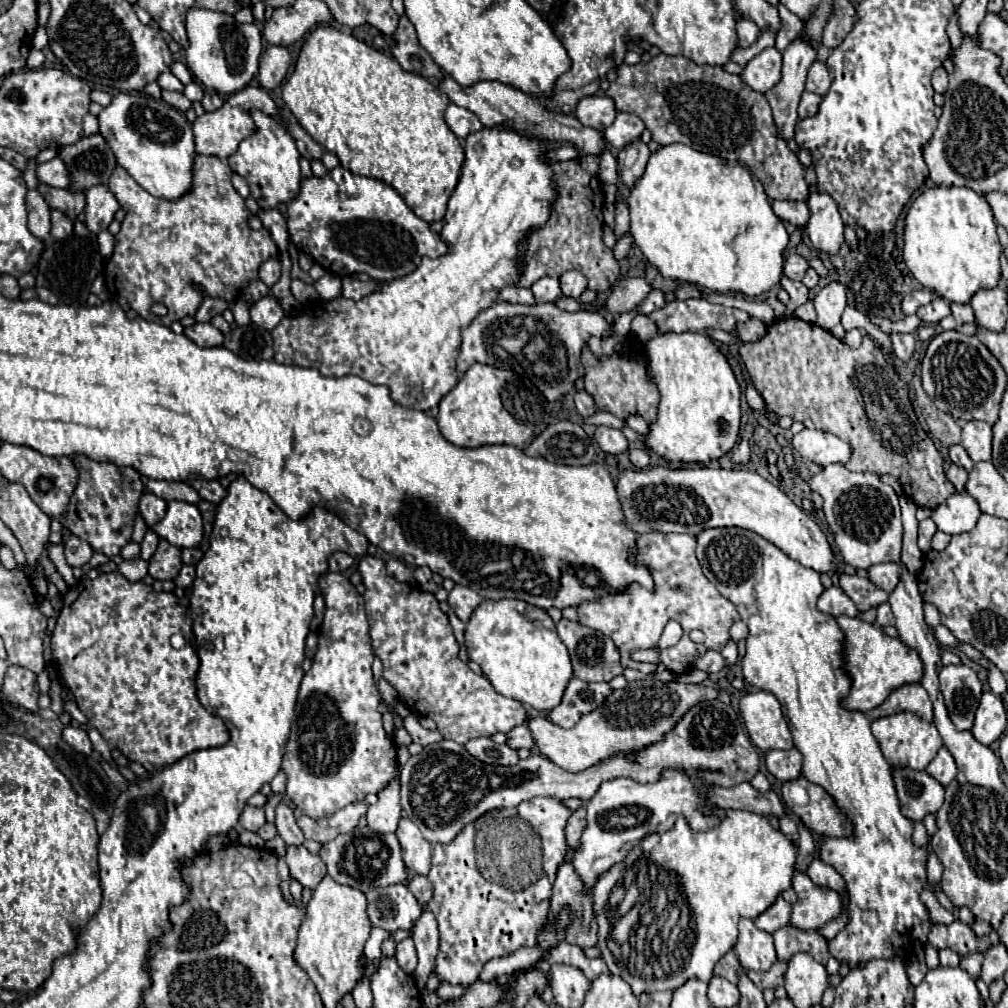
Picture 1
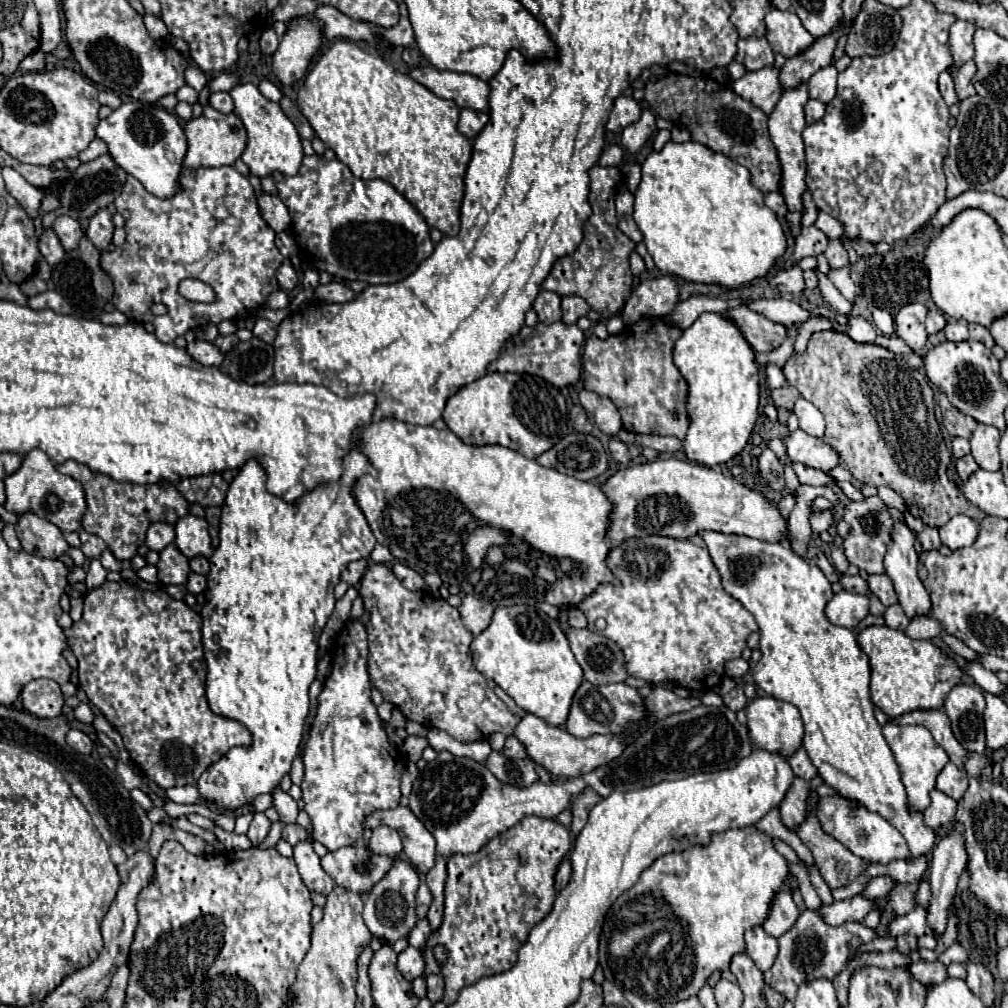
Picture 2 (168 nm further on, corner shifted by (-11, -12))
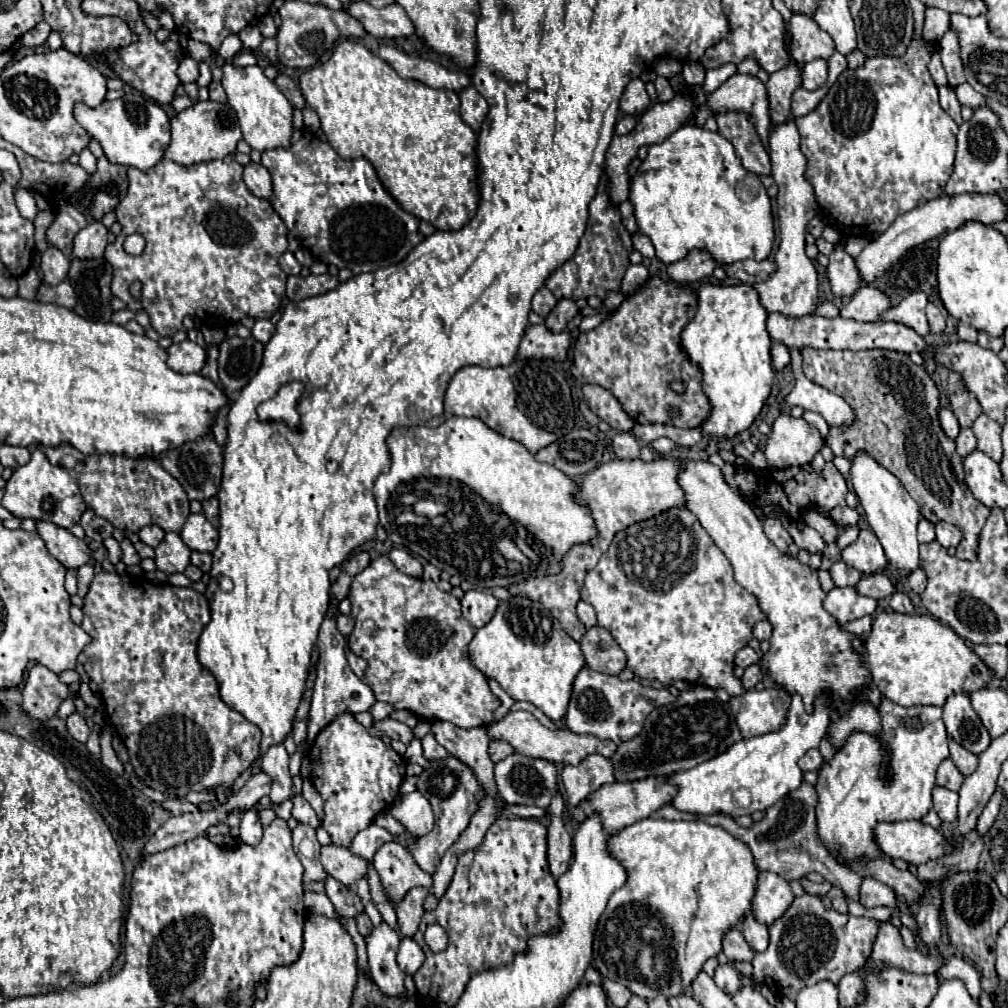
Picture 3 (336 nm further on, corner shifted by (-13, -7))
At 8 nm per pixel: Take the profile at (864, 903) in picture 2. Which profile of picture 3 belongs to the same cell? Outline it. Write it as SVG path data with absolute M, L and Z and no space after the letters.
M869 876L863 878L863 882L861 882L859 902L865 908L877 908L877 906L895 908L897 906L895 892L891 892L891 888L887 888L887 884L883 884L875 878L869 878Z

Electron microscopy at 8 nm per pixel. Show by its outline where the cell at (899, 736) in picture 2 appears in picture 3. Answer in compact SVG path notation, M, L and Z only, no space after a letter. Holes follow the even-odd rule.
M883 698L879 714L883 720L881 736L875 738L863 732L851 734L833 760L819 770L819 780L815 784L819 794L819 838L833 856L841 854L847 860L883 856L873 842L873 828L877 822L921 820L931 808L937 766L949 758L947 732L941 720L943 710L939 706L903 708ZM881 744L889 744L893 780L889 784L867 784L867 752L881 752Z

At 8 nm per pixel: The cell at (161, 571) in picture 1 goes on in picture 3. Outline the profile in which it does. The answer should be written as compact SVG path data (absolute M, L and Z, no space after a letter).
M167 532L163 538L163 544L155 548L157 570L165 574L185 572L185 568L189 566L189 556L191 556L191 550L183 544L179 534L175 532Z

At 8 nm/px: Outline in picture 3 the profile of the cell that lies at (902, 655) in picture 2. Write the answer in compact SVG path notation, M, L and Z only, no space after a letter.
M881 612L865 640L865 660L873 684L891 702L911 706L943 706L947 696L975 692L993 678L983 660L949 626L931 616Z

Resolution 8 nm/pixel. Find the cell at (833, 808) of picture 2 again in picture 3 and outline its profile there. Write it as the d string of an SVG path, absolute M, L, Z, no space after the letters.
M911 820L911 822L879 822L875 826L875 844L879 850L895 860L901 858L907 864L919 866L927 860L935 860L943 854L951 854L949 842L933 828Z

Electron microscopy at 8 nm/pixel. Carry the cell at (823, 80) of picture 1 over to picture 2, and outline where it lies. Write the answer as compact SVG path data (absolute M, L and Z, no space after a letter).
M827 65L827 67L819 69L807 81L809 97L817 99L821 103L829 103L835 97L835 87L837 87L837 69L835 69L835 65Z

